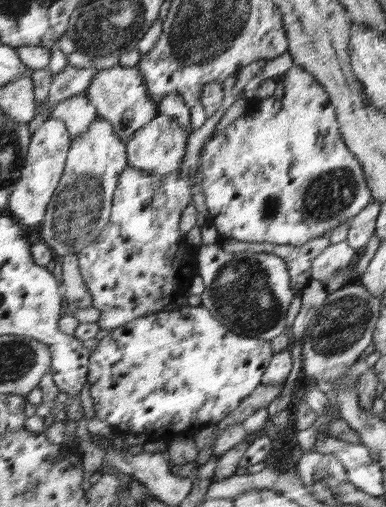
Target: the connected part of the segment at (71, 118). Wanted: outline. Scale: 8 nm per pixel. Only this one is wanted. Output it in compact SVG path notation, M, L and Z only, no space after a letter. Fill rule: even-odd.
M85 92L66 98L55 106L48 106L47 99L39 107L36 105L34 118L41 111L47 111L51 118L64 120L72 138L83 134L98 116L96 106L86 97Z

